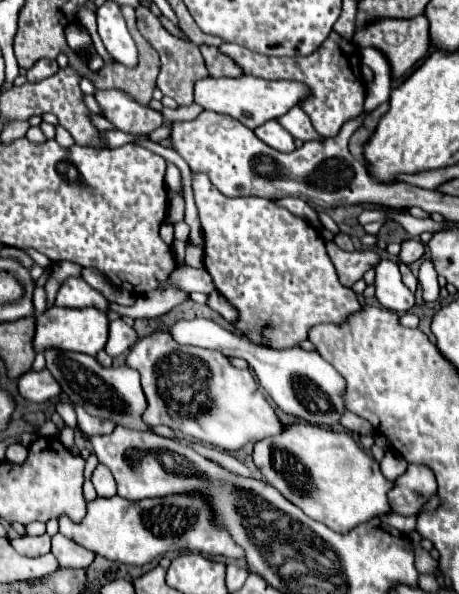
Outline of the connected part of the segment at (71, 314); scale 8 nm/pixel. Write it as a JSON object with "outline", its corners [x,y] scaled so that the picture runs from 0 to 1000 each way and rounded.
{"outline":[[[113,515],[92,532],[83,532],[74,586],[78,593],[92,593],[96,586],[131,586],[131,589],[157,589],[209,599],[231,582],[231,572],[235,572],[235,532],[222,522]]]}

